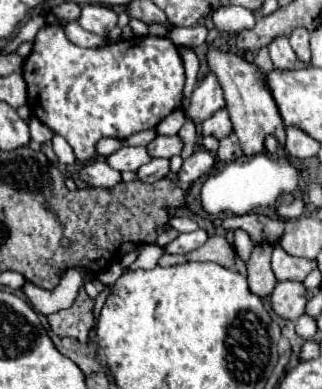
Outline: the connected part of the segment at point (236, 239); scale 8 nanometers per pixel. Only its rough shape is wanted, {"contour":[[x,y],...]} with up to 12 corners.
{"contour":[[243,229],[233,231],[237,255],[247,261],[253,241]]}

